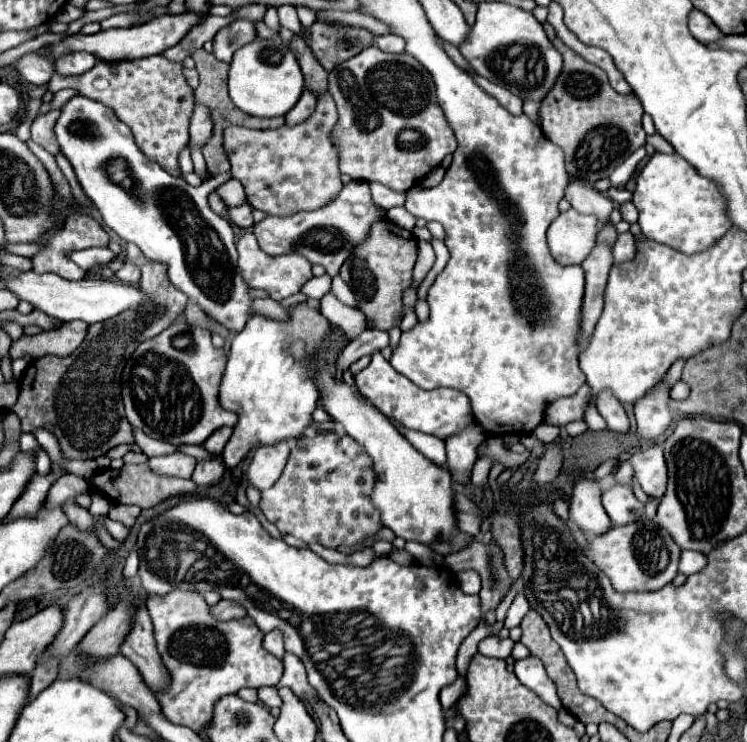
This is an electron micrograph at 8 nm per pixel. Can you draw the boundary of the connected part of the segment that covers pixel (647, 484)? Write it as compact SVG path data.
M653 445L645 451L639 451L629 459L629 463L633 467L633 479L641 485L641 489L649 497L661 499L667 487L667 465L663 457L663 447Z

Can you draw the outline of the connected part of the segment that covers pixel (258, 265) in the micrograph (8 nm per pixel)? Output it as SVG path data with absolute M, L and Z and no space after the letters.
M245 233L237 239L237 253L239 253L239 269L241 269L241 275L247 279L247 283L253 289L265 289L269 297L275 301L281 301L285 297L299 293L301 285L305 285L313 277L311 263L307 263L307 259L303 259L301 255L271 257L259 249L253 233Z

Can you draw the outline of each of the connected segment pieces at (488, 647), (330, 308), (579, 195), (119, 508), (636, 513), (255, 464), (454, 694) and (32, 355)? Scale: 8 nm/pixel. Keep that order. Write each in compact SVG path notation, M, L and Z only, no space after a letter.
M485 637L481 643L479 643L479 653L485 655L485 657L497 657L497 659L507 659L511 655L511 649L513 649L515 641L511 637L507 639L499 639L499 637Z
M327 293L321 297L319 311L327 321L331 321L339 329L343 329L349 339L355 339L355 335L359 335L365 329L363 327L363 313L353 307L343 305L333 293Z
M571 181L567 187L567 195L565 199L571 203L571 207L583 215L593 215L599 221L599 227L609 223L609 215L613 211L613 203L607 195L595 191L593 187L579 183L579 181Z
M115 505L111 511L109 511L109 519L113 521L119 521L123 523L125 527L131 527L135 523L135 519L139 517L141 509L139 507L131 507L131 505Z
M615 485L603 493L603 507L613 525L625 525L641 519L643 503L639 503L629 487Z
M289 443L257 447L245 473L247 483L259 491L269 489L283 473L287 455L289 455Z
M459 675L453 683L445 685L443 691L439 693L439 699L441 699L441 707L443 707L443 711L449 711L449 709L457 703L457 699L463 695L463 691L465 691L465 681L461 679L461 675Z
M79 321L63 323L57 329L41 331L39 335L21 335L17 341L11 341L9 357L25 357L27 361L35 361L43 355L69 355L87 333L87 325Z

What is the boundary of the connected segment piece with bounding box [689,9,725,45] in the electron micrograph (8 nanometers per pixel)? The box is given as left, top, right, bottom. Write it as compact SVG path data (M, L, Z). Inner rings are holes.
M691 11L691 15L689 15L689 31L693 33L693 37L697 39L697 41L701 41L701 43L717 43L719 39L723 39L725 35L721 33L721 29L719 27L715 27L715 23L707 17L707 15L703 15L701 11Z

